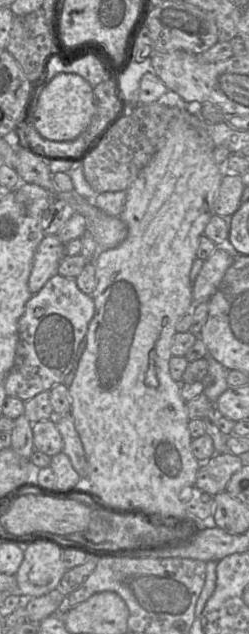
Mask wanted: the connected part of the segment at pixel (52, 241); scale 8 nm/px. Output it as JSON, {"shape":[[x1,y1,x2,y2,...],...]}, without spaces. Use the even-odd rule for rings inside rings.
{"shape":[[57,235,44,236,38,245,28,280,28,288,32,295,39,292,45,283,57,274,62,245]]}

